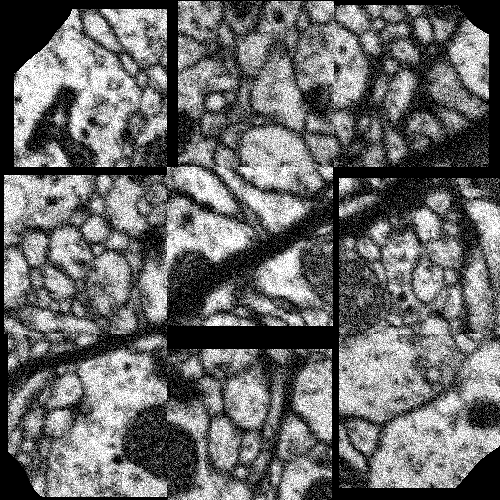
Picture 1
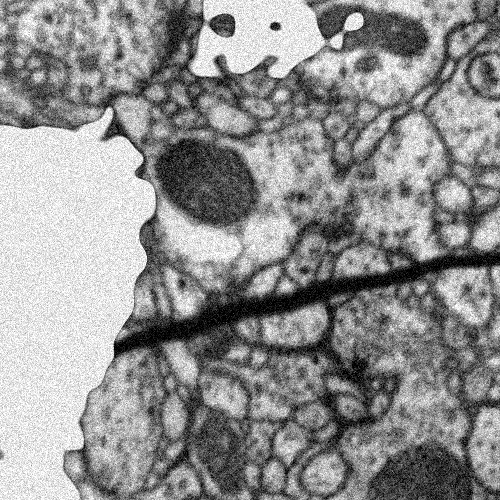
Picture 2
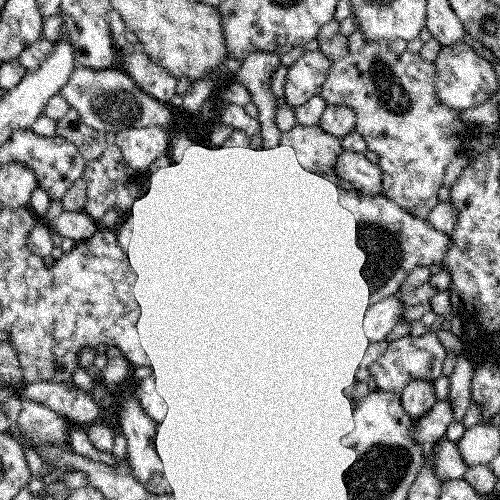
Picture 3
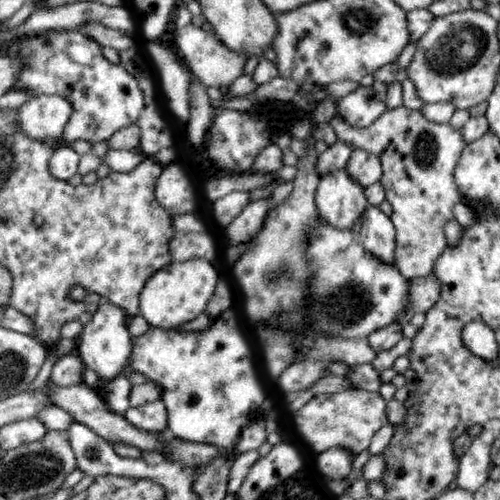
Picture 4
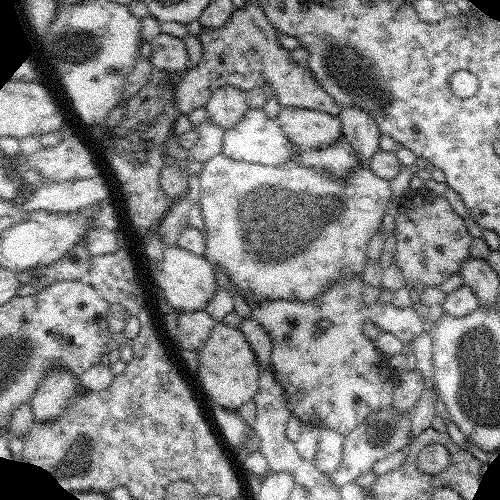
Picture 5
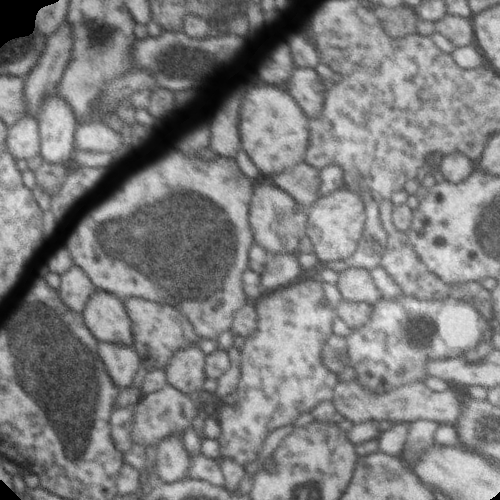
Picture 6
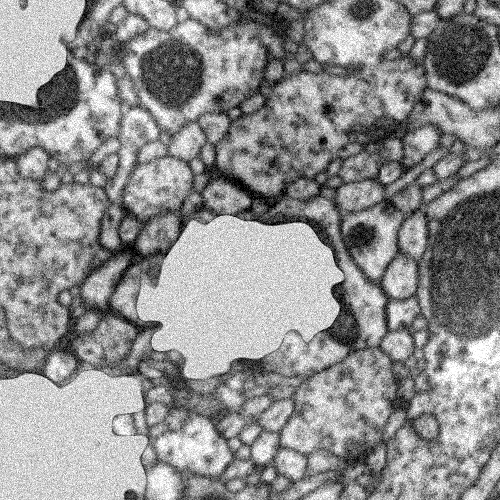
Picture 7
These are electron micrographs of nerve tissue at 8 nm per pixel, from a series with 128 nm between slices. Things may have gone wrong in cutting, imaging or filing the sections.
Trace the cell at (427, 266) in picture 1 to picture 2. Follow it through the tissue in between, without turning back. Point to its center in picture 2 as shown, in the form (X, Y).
(229, 395)

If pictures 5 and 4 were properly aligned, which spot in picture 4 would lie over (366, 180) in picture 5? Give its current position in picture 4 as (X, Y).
(360, 333)

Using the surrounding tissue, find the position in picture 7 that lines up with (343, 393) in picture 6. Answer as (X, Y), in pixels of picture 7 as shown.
(267, 66)

